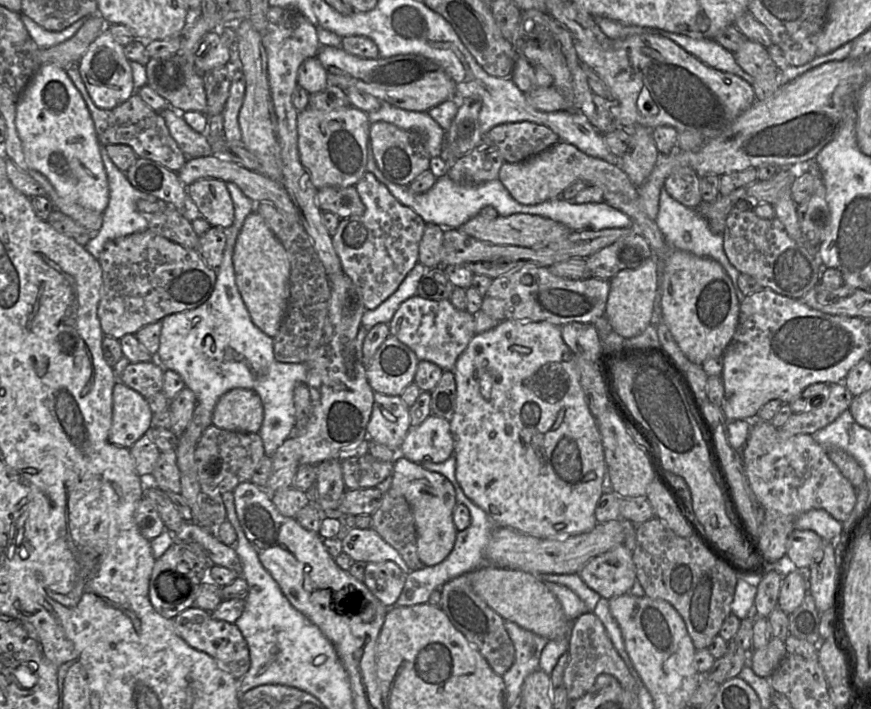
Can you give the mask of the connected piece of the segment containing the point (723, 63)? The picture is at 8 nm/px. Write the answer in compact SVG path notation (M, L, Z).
M654 29L654 33L669 38L686 52L690 53L709 67L737 75L749 84L753 83L754 77L743 71L737 64L734 54L723 48L715 40L695 39L658 29Z

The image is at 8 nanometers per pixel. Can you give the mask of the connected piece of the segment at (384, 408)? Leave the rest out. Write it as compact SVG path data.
M374 392L366 439L398 450L411 427L409 407L401 396Z

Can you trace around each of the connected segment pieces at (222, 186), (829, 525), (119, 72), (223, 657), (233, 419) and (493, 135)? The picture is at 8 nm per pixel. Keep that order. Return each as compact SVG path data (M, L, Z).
M216 178L199 179L187 187L189 204L211 226L226 229L234 221L234 205L226 182Z
M812 509L796 518L794 530L812 530L824 541L835 543L843 531L843 523L834 519L826 510Z
M109 26L90 44L78 63L89 96L98 108L104 110L115 108L135 93L130 62L124 54L124 47L114 40L108 30Z
M192 606L173 619L177 634L191 647L214 658L234 678L242 679L250 667L250 653L246 640L235 623L217 620L211 613Z
M234 388L219 398L213 410L212 424L234 432L258 433L263 415L261 399L254 390Z
M530 121L496 125L486 137L498 147L505 162L522 162L560 141L559 136L545 125Z

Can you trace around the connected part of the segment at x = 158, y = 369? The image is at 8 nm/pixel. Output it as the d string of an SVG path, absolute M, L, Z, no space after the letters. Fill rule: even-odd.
M156 359L129 363L118 380L147 399L162 391L164 370Z

